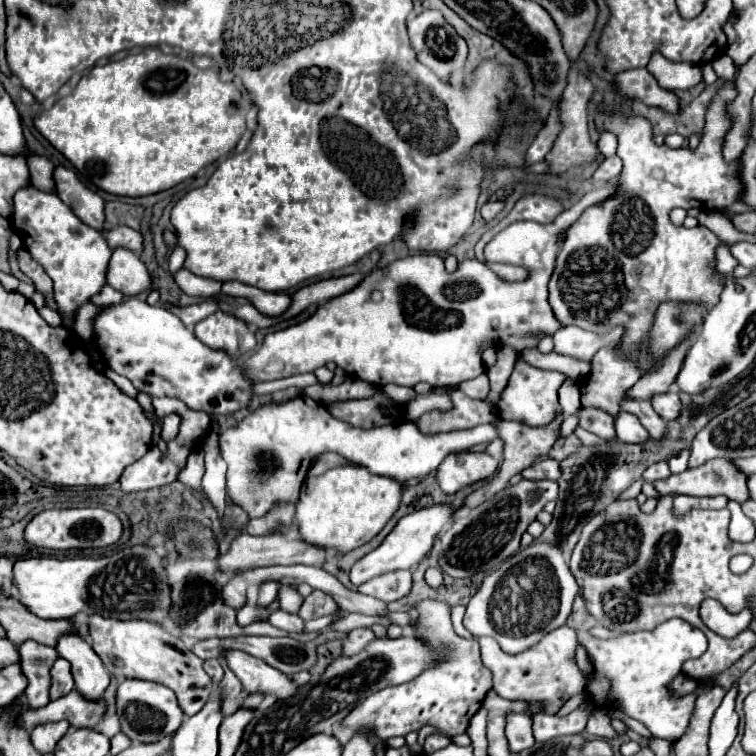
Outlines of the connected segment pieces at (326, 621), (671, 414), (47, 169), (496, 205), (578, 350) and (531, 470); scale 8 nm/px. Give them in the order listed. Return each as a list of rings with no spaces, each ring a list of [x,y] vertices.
[[[330,615],[330,617],[320,617],[320,619],[314,619],[314,621],[308,621],[308,623],[304,625],[304,633],[324,631],[324,629],[330,625],[330,621],[332,621],[334,617],[336,617],[336,615]]]
[[[670,391],[670,393],[662,393],[662,395],[652,397],[652,407],[664,421],[674,421],[674,417],[678,417],[678,413],[682,409],[682,403],[680,403],[678,393]]]
[[[30,155],[30,157],[26,157],[26,161],[28,161],[32,183],[54,183],[54,179],[52,179],[54,165],[46,157]]]
[[[494,201],[494,203],[486,203],[482,209],[480,209],[480,215],[484,221],[492,221],[500,211],[502,211],[504,203],[502,201]]]
[[[570,325],[570,327],[562,327],[562,329],[558,329],[558,333],[554,333],[554,343],[556,343],[558,353],[576,357],[578,361],[590,361],[600,347],[614,345],[620,337],[622,337],[620,327],[610,331],[608,335],[596,335],[596,333],[588,333],[584,329]]]
[[[542,459],[522,471],[524,479],[558,479],[560,477],[560,463],[556,459]]]

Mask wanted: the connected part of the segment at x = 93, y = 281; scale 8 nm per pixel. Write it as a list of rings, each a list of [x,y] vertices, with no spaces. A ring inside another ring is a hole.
[[[32,183],[18,189],[14,195],[10,227],[22,239],[22,245],[32,259],[36,259],[54,281],[54,297],[62,315],[74,317],[78,305],[88,303],[88,299],[106,283],[104,273],[112,253],[106,239],[100,231],[84,225],[56,193],[42,193],[40,189],[34,189]]]

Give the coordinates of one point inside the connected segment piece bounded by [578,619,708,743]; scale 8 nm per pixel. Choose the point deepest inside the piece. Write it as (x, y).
(639, 666)

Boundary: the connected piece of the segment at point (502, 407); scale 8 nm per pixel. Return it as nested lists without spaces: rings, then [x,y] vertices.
[[[518,361],[510,379],[508,379],[508,385],[504,387],[504,391],[500,393],[500,399],[496,403],[498,415],[506,421],[518,421],[518,423],[524,423],[524,425],[530,425],[530,427],[550,425],[550,421],[554,421],[554,417],[560,409],[558,389],[566,379],[568,377],[564,373],[536,369],[536,367],[526,365],[524,361]]]

